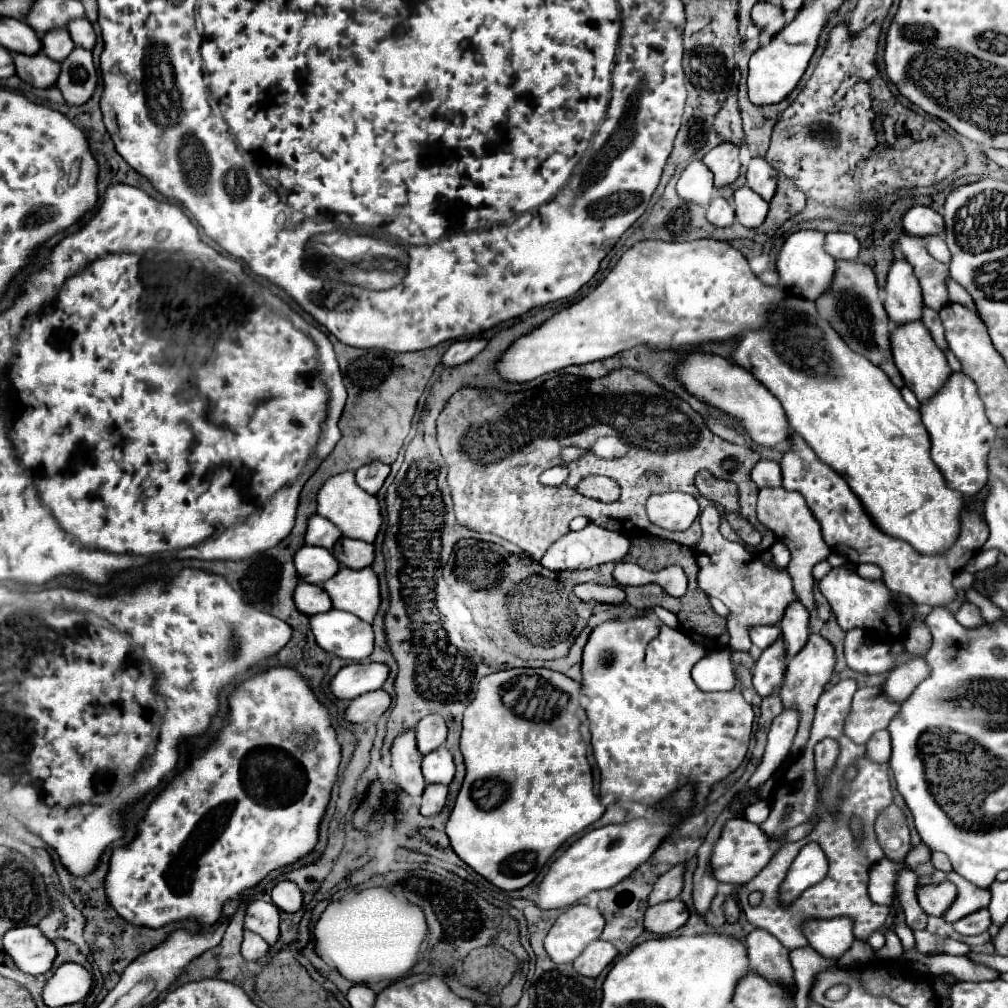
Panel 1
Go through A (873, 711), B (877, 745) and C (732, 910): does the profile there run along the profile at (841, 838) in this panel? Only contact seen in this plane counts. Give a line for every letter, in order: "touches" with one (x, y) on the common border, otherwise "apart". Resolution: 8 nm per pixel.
A: touches (845, 720)
B: touches (871, 758)
C: touches (738, 903)

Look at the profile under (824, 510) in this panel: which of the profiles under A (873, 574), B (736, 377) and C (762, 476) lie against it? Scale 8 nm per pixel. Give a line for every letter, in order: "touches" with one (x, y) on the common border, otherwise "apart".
A: touches (874, 564)
B: touches (787, 440)
C: touches (781, 473)

